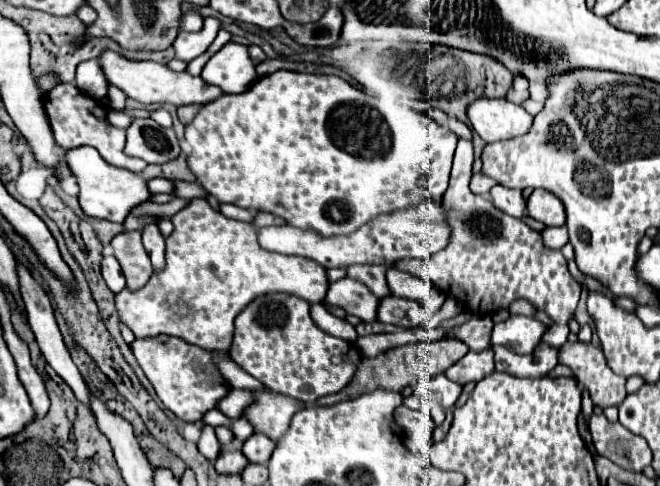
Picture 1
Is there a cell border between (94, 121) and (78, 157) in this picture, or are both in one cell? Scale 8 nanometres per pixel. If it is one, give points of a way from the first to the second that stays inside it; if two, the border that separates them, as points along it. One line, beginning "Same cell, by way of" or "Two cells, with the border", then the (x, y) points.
Two cells, with the border (65, 150), (90, 146), (97, 150), (105, 162), (140, 174)

